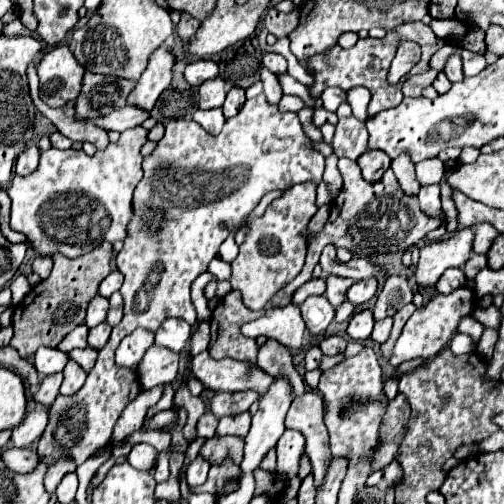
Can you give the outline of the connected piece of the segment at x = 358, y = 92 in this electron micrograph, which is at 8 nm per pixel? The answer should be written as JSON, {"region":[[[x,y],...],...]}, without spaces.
{"region":[[[352,87],[348,91],[348,103],[350,103],[350,107],[358,119],[362,119],[362,121],[368,119],[368,113],[366,113],[366,107],[370,103],[370,91],[368,89]]]}

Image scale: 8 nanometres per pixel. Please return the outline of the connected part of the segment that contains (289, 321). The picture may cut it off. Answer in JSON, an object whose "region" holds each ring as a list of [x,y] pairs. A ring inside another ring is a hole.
{"region":[[[290,303],[280,309],[268,309],[262,317],[244,323],[242,333],[246,337],[270,337],[282,343],[288,349],[300,349],[304,345],[304,331],[306,323],[300,315],[298,305]]]}

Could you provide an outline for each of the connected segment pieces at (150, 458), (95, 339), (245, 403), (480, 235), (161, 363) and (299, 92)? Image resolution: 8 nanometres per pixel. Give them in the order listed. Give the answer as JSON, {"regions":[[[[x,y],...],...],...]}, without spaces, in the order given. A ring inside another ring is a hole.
{"regions":[[[[144,443],[134,445],[130,455],[128,455],[128,463],[132,467],[136,467],[138,471],[148,471],[154,465],[154,459],[156,459],[154,447],[152,445],[144,445]]],[[[100,323],[100,325],[92,327],[88,333],[88,345],[94,349],[102,349],[110,339],[110,331],[112,331],[112,327],[108,323]]],[[[248,391],[248,393],[216,393],[216,399],[212,399],[212,413],[216,417],[226,417],[226,415],[238,415],[248,411],[248,407],[258,401],[258,395]]],[[[492,223],[478,225],[476,227],[476,239],[474,239],[474,253],[488,253],[498,235],[500,235],[500,231]]],[[[152,345],[138,365],[138,375],[144,387],[172,383],[180,371],[180,355],[160,345]]],[[[288,73],[278,77],[283,93],[287,95],[296,95],[300,97],[306,107],[314,109],[315,99],[309,94],[306,86],[298,82]]]]}

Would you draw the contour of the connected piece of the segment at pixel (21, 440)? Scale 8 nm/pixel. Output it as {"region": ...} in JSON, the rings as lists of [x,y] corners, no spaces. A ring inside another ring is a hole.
{"region":[[[48,407],[34,409],[28,413],[18,427],[12,429],[12,443],[14,447],[30,447],[34,441],[40,439],[48,423]]]}

